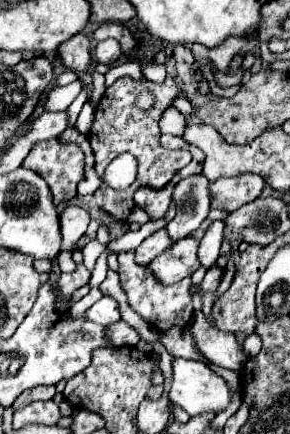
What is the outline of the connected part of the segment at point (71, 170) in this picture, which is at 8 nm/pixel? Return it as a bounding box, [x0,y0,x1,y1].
[21,138,83,206]

